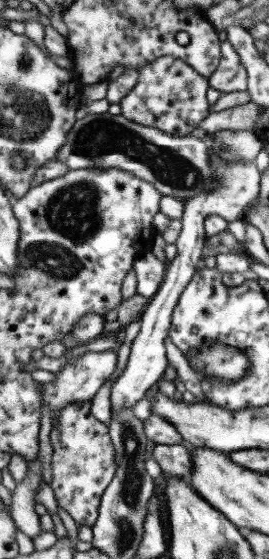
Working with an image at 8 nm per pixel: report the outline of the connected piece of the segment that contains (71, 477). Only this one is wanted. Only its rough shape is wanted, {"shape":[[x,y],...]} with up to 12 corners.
{"shape":[[91,400],[59,410],[51,488],[92,526],[118,463]]}

